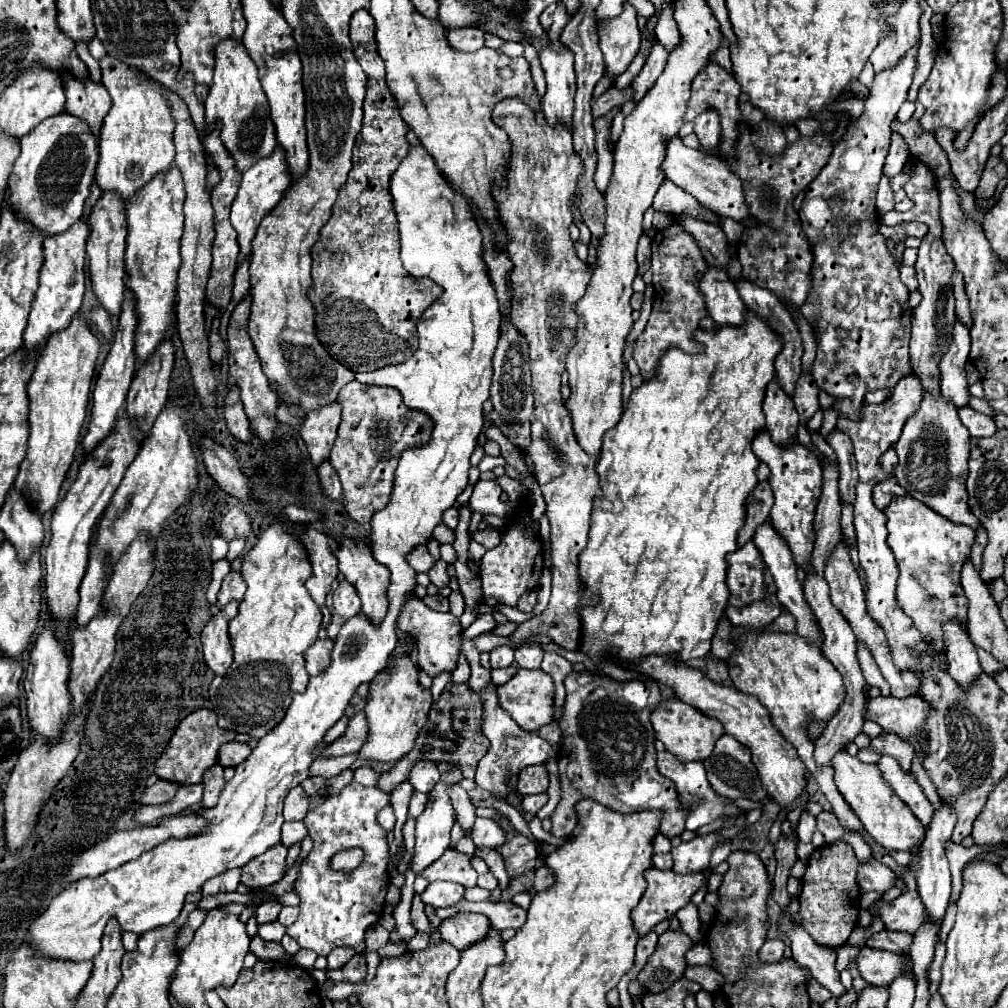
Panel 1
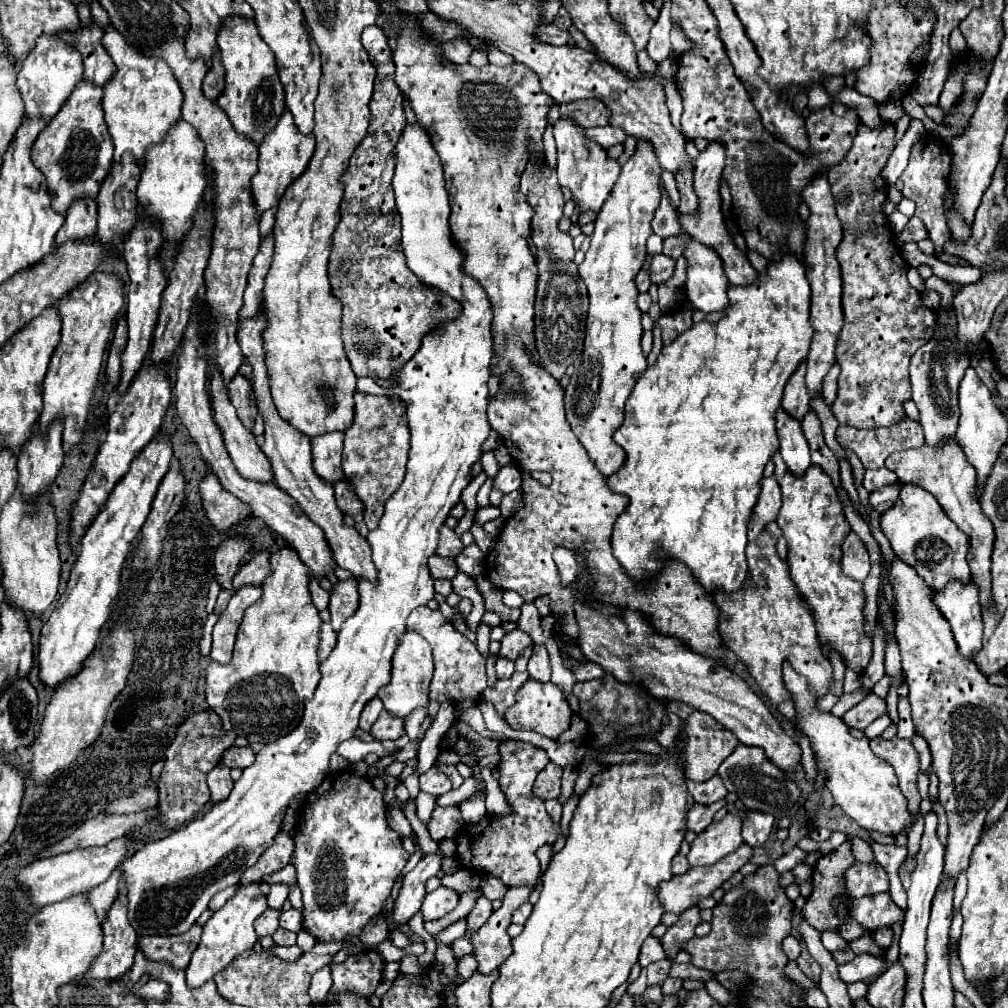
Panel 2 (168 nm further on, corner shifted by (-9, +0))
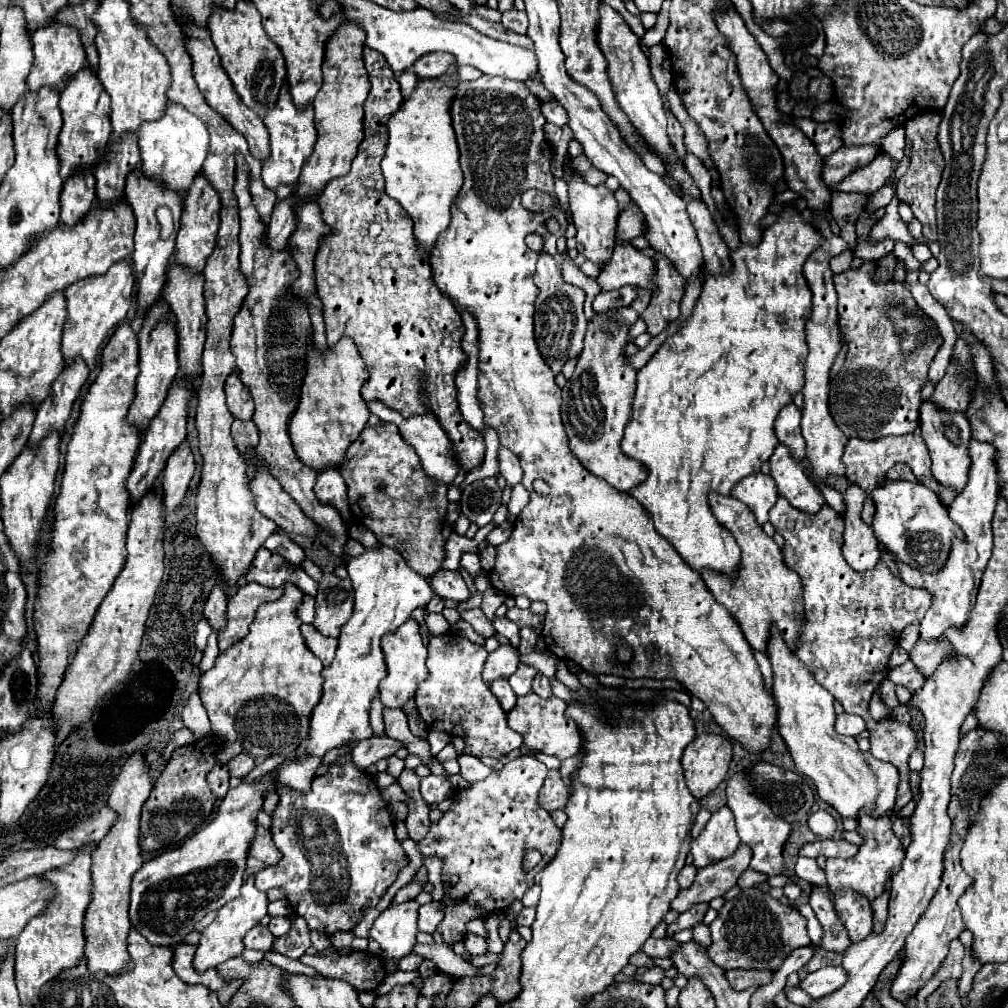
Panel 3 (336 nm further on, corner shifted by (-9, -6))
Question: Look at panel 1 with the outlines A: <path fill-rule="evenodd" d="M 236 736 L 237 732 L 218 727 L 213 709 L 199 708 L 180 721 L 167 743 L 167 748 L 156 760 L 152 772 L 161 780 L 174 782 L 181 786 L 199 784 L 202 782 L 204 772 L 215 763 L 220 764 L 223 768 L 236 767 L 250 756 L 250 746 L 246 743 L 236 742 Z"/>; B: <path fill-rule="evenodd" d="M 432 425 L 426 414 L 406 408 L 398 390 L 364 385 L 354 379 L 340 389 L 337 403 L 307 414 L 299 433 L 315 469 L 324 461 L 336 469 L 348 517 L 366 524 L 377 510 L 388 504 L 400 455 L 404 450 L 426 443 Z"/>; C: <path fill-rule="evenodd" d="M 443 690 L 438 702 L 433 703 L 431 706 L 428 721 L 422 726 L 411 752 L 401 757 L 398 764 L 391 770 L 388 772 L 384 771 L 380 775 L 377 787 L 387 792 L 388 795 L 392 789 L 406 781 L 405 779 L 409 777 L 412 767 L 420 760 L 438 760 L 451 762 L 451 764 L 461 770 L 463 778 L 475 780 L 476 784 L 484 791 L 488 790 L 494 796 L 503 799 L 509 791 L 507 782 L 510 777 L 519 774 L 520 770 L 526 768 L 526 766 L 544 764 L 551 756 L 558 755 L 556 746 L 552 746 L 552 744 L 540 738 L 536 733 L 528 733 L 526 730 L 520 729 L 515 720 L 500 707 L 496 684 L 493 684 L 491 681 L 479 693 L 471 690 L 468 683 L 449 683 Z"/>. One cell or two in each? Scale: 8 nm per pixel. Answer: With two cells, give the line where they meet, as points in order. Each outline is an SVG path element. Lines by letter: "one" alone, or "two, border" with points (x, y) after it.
A: two, border (234, 740), (226, 741), (216, 751), (217, 762)
B: two, border (337, 402), (340, 407), (340, 420), (333, 446), (328, 456), (329, 460)
C: two, border (479, 693), (482, 708), (480, 729), (488, 740), (489, 747), (477, 763), (474, 779)

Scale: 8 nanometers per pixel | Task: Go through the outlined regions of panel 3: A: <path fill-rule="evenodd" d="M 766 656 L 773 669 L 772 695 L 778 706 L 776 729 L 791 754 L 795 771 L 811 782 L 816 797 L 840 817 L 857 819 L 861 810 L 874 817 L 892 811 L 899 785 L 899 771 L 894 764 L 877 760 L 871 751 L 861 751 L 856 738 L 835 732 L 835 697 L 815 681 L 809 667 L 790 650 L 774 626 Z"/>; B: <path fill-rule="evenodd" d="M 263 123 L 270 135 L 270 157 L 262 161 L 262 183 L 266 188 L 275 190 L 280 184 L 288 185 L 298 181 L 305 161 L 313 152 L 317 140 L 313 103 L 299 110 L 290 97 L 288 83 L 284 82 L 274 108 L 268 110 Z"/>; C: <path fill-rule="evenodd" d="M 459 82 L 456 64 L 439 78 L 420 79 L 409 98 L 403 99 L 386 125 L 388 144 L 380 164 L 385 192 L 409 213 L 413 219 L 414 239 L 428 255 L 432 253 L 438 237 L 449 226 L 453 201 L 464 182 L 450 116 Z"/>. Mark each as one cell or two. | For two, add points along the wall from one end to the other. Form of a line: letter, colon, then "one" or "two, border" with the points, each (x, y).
A: one
B: one
C: one

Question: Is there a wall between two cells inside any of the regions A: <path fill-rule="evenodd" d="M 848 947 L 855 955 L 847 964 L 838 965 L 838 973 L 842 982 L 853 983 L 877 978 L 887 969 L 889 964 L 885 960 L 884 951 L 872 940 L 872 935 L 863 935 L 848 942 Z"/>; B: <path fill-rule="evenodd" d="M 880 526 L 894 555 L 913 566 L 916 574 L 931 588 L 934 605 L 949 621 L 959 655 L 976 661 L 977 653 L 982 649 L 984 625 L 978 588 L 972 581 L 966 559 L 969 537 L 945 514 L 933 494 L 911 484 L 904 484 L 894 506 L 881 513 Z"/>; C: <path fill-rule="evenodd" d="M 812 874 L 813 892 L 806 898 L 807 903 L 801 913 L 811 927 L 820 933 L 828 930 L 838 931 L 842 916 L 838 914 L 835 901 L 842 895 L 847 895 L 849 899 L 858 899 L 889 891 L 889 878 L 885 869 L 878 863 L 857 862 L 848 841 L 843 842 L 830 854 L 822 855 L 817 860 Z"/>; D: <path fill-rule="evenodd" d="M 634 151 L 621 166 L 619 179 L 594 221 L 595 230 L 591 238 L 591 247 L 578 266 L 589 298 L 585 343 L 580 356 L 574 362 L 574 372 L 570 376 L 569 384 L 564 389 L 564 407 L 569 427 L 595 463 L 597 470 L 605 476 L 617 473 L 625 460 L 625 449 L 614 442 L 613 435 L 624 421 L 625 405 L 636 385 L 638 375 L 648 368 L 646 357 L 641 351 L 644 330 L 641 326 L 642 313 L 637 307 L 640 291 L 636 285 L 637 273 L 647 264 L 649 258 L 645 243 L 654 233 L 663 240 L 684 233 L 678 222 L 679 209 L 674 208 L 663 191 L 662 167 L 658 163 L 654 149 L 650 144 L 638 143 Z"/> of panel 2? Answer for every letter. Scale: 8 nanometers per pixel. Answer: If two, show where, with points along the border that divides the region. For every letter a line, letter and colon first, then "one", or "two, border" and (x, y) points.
A: two, border (856, 955), (869, 952), (877, 956), (883, 955)
B: two, border (971, 581), (951, 580), (932, 593)
C: two, border (855, 860), (844, 874), (846, 894)
D: two, border (662, 190), (660, 201), (650, 222), (654, 232)

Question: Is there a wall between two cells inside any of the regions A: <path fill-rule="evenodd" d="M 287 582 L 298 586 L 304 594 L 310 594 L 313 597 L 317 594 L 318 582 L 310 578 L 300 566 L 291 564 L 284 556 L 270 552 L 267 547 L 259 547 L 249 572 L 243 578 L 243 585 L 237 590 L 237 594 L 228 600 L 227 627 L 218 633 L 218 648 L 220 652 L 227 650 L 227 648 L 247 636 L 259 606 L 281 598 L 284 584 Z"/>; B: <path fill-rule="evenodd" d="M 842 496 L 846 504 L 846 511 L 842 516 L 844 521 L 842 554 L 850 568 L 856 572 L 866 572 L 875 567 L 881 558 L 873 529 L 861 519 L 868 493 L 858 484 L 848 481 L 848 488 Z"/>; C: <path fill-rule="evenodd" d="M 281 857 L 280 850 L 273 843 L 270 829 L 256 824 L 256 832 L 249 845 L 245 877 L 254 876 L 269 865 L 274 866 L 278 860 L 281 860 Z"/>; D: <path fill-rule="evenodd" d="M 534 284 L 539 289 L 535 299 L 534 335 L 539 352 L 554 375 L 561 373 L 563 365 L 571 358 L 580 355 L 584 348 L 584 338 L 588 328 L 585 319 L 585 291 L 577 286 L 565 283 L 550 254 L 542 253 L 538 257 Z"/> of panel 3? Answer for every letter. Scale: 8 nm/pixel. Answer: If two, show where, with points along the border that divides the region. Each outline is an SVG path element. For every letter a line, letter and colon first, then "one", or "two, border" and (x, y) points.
A: two, border (243, 582), (254, 581), (269, 587), (283, 585)
B: one
C: one
D: one

